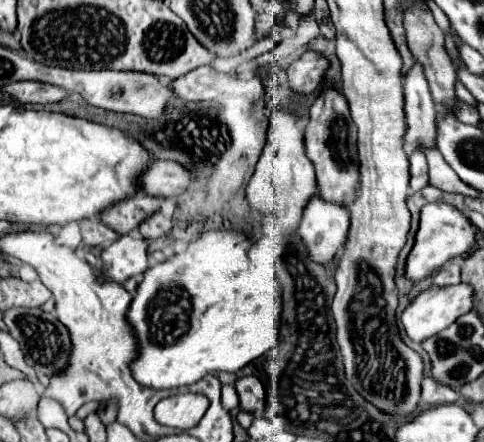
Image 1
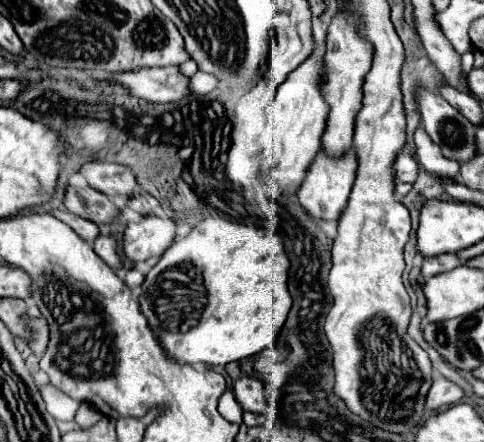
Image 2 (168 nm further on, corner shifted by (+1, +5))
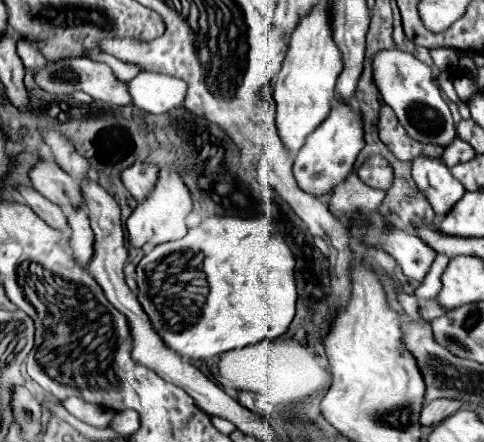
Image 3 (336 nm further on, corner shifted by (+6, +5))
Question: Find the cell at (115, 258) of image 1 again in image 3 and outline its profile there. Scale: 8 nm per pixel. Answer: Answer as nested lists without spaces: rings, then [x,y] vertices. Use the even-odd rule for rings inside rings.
[[[176,166],[162,168],[150,196],[136,206],[136,210],[130,214],[126,222],[130,244],[136,248],[142,248],[150,240],[152,240],[152,246],[156,246],[156,244],[186,236],[186,216],[190,214],[190,210],[192,210],[192,194],[186,182],[182,180],[182,174],[178,172],[178,168]]]

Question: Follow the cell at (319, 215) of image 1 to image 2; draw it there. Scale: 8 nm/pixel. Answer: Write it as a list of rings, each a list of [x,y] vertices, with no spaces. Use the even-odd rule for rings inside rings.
[[[347,152],[347,156],[341,156],[341,158],[327,158],[319,154],[309,166],[309,172],[301,188],[297,190],[297,200],[301,208],[315,220],[339,220],[339,216],[347,206],[351,184],[355,182],[355,170],[357,170],[357,160],[353,152]]]

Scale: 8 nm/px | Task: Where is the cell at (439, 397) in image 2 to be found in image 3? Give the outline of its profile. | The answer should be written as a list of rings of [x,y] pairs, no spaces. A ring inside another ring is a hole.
[[[432,400],[422,408],[420,424],[436,426],[442,420],[446,420],[448,416],[452,416],[456,410],[460,410],[460,406],[462,406],[462,402],[458,402],[458,400]]]

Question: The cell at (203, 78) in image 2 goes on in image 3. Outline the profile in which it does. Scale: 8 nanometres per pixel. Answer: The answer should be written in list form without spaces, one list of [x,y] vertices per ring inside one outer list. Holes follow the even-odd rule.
[[[142,72],[132,78],[128,84],[128,94],[134,106],[140,106],[144,112],[162,114],[178,106],[184,100],[186,84],[178,78],[166,74]]]

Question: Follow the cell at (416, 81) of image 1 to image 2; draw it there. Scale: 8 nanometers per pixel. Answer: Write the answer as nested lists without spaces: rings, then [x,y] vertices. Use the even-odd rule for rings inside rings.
[[[419,122],[417,126],[413,142],[417,148],[417,160],[421,162],[425,172],[433,174],[437,180],[439,178],[451,178],[451,180],[459,178],[459,164],[455,160],[447,160],[441,154],[441,148],[427,136],[423,122]]]

